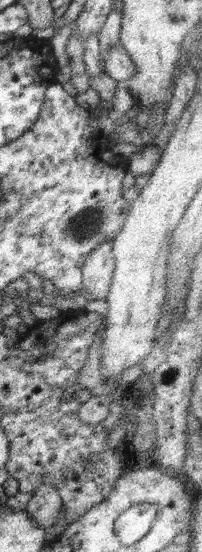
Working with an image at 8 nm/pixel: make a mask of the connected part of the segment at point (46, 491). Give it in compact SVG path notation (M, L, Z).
M42 484L31 494L31 500L25 511L40 528L47 529L57 522L56 518L63 508L63 501L58 490L52 484Z

